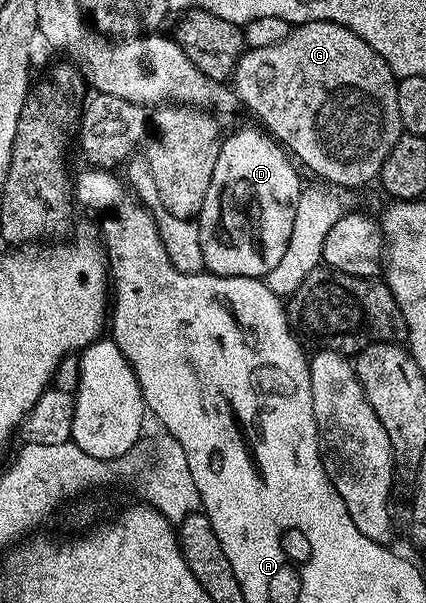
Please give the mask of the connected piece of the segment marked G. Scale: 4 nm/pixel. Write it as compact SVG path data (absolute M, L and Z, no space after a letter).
M308 21L290 28L287 39L283 39L283 43L275 43L271 47L259 47L258 49L246 48L233 72L231 88L236 93L238 102L244 108L246 105L262 121L261 125L268 131L268 134L274 140L280 141L302 166L305 164L311 172L325 180L322 182L328 183L330 186L342 185L345 189L357 189L360 185L371 184L372 181L374 184L380 178L383 163L387 159L387 155L391 155L391 147L395 147L395 143L402 135L403 130L399 119L399 95L397 94L398 80L398 77L391 71L391 67L387 67L383 55L379 55L379 51L375 51L367 43L363 43L363 39L359 39L359 35L355 35L355 31L334 21Z

